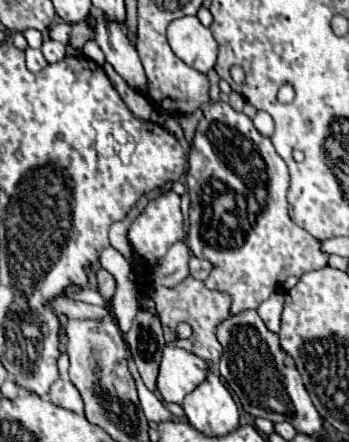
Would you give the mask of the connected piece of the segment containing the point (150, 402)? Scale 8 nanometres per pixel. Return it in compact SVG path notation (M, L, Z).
M128 355L128 369L130 369L130 375L132 375L134 381L136 381L140 405L142 405L142 409L144 409L146 419L148 419L148 421L156 421L156 423L172 419L172 413L164 407L164 403L162 403L152 391L148 391L148 389L144 387L142 379L140 379L140 375L138 375L138 369L136 369L136 365L134 365L134 359L132 359L130 355Z

